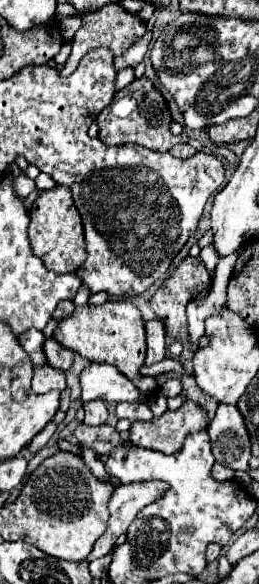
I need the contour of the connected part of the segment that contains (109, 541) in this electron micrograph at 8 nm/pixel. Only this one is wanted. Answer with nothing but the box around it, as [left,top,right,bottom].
[86,481,168,561]

